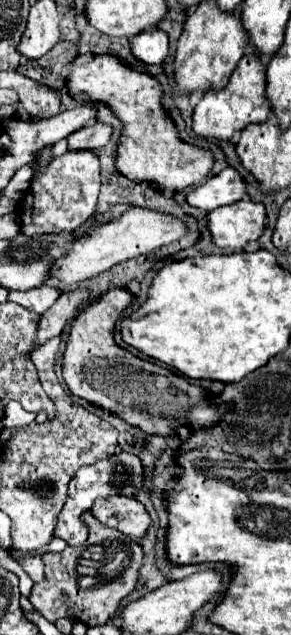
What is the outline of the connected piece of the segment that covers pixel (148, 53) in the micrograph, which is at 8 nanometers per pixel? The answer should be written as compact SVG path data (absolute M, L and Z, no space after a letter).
M158 27L146 29L136 37L128 39L132 55L146 65L160 65L168 55L168 35Z

